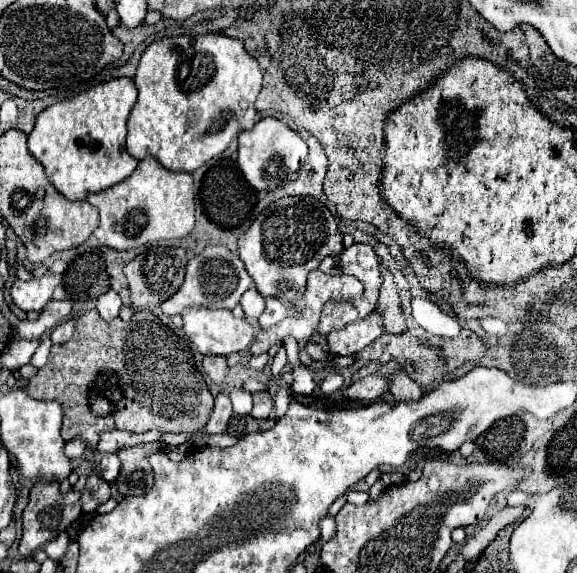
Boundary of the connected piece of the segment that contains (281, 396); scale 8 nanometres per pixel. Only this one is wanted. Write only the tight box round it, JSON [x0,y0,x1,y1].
[275,390,291,418]

